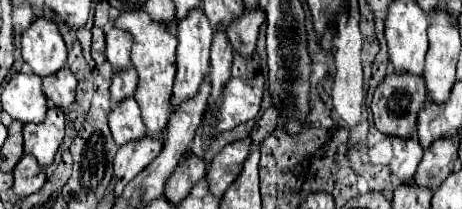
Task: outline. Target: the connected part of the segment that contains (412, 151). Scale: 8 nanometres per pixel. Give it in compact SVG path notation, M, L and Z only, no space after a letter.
M394 137L392 139L394 157L390 161L390 169L396 181L412 181L412 175L416 173L416 167L422 159L422 147L418 143L418 137Z

